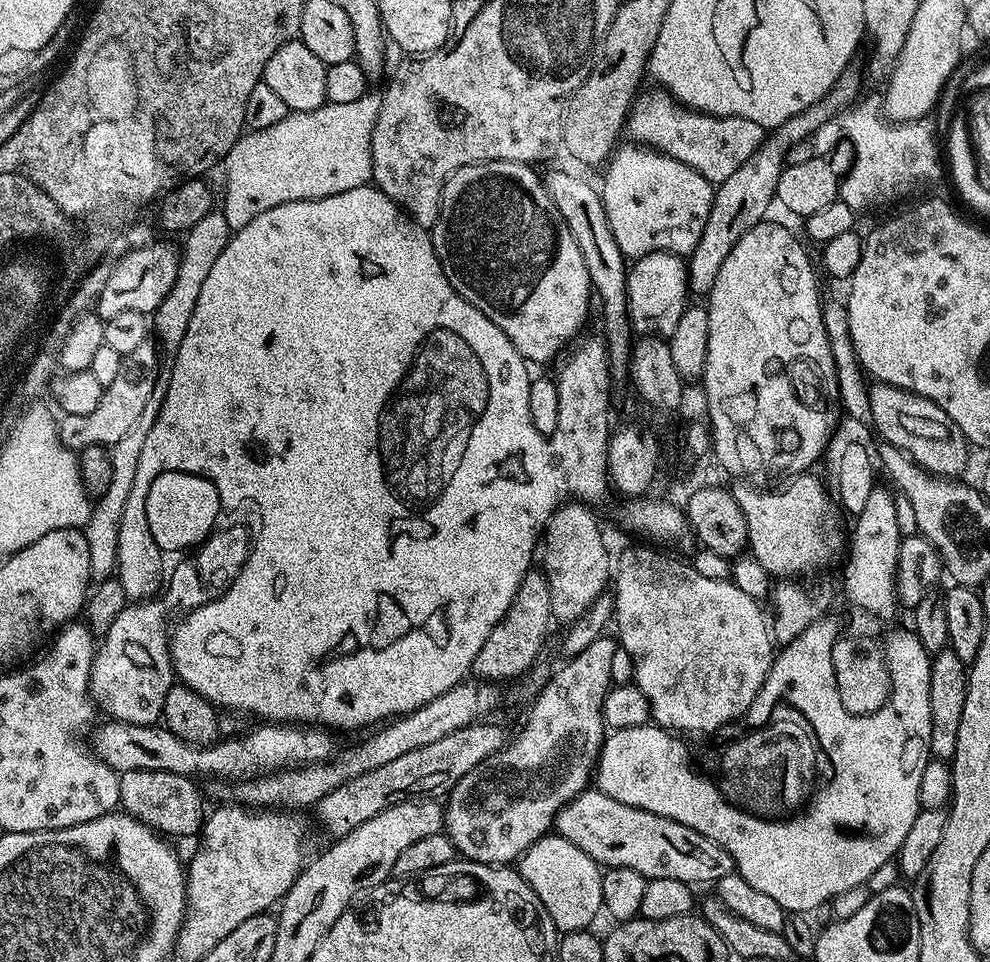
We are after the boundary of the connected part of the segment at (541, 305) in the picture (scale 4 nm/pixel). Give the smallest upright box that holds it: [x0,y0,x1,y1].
[430,160,594,365]

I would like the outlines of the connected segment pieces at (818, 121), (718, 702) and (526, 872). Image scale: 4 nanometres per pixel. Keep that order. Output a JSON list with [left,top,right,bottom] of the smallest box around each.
[[686,70,860,298],[614,547,774,734],[518,834,602,933]]

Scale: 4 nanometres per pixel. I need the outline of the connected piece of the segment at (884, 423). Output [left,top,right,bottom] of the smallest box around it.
[868,383,970,478]

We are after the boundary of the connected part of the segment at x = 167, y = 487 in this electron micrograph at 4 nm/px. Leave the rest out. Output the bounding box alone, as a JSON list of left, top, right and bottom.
[146,471,223,553]

